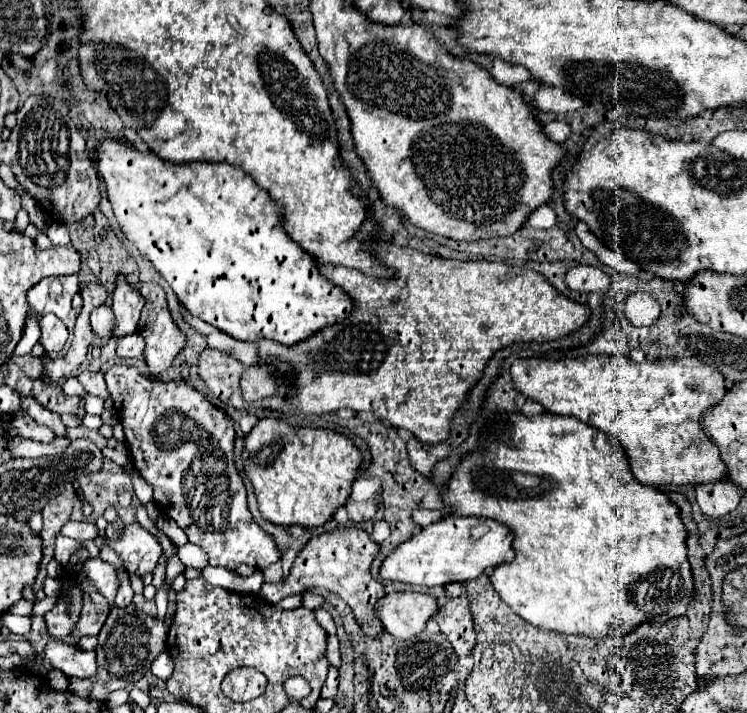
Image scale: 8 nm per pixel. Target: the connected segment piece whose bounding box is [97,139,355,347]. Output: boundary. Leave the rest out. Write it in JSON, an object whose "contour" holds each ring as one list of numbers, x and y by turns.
{"contour":[[113,139,101,145,97,159,123,233,153,263,191,315,239,341,255,343,259,339,271,339,293,347,353,313,353,299,323,277,315,259,287,235,281,225,281,205,239,167,227,163,169,165,169,161,155,157,155,153,145,155,133,145]]}

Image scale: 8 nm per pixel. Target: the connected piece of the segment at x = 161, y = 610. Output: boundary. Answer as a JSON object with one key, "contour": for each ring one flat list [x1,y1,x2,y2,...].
{"contour":[[165,579,165,581,163,581,163,585,161,585,161,589,157,589,157,595,155,595,157,619,165,619,165,613,167,613,167,603,169,603,169,591,171,591,171,581,169,581,169,579]]}

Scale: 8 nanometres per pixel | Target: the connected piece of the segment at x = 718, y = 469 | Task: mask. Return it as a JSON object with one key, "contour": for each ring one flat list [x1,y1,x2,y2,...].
{"contour":[[591,355,579,359,517,359,511,365,513,387,527,395,529,399,541,403,545,411,553,415,573,415,579,421,597,427,611,437,615,437,627,457,631,471,639,483,649,485,699,485,709,481,721,481,727,477,727,467,719,457,719,449,711,445,703,433,699,419,709,409,715,407,727,387,725,377,711,365,699,359,661,359,661,361,641,361,635,363,623,355]]}

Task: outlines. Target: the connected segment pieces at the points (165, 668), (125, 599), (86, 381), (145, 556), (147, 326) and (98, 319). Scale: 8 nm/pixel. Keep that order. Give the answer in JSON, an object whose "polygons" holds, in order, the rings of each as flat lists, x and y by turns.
{"polygons":[[[163,653,161,657,157,657,157,661,151,665,151,673,159,679,169,679,173,673,173,659,169,657,169,653]],[[117,569,117,573,119,573,119,579,121,579,121,587,119,587,119,593,117,593,117,597,115,597,115,601,113,601,111,607,127,607,127,605,131,605,133,589,129,585,127,573,123,569]],[[85,371,85,373,81,373,77,379,79,379,79,383,83,385,85,393,99,395,99,397,107,399,107,397,109,397,109,391,107,391,107,385,105,385,103,375,105,375,103,371,97,371,97,373,93,373,93,371]],[[139,523,127,525,123,529,123,535,116,541,111,541,105,536,102,536,102,539,104,545,121,555,125,567,137,575,151,573,157,565,157,559,163,553,157,537,151,535,147,529,143,529]],[[141,283,139,293,145,297,145,307,141,311,137,333,143,335,143,339,145,339,145,363,149,367,149,373,159,375,161,371,169,369,173,359,183,351,185,333,173,323,171,313,167,309,167,301,165,301,165,291,157,283]],[[101,305,97,309,91,311,91,327,97,335,111,339,111,331,113,331,113,311,107,305]]]}

